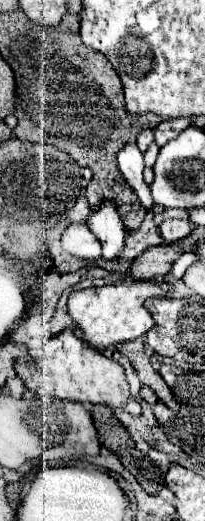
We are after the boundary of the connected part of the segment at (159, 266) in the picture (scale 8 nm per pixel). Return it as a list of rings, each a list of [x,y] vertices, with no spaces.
[[[160,244],[154,248],[148,248],[142,252],[130,266],[130,274],[136,280],[154,280],[158,276],[164,276],[170,272],[174,258],[164,258],[164,250],[172,248],[176,252],[182,252],[176,248],[176,244]]]

